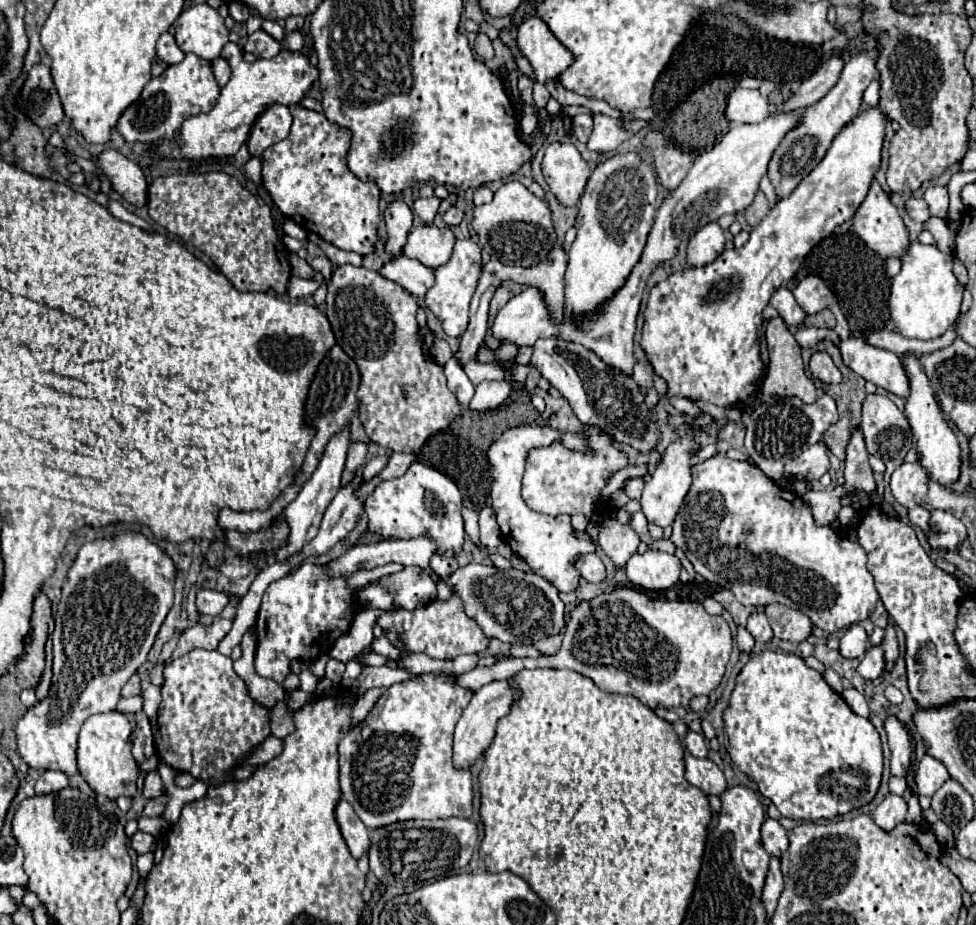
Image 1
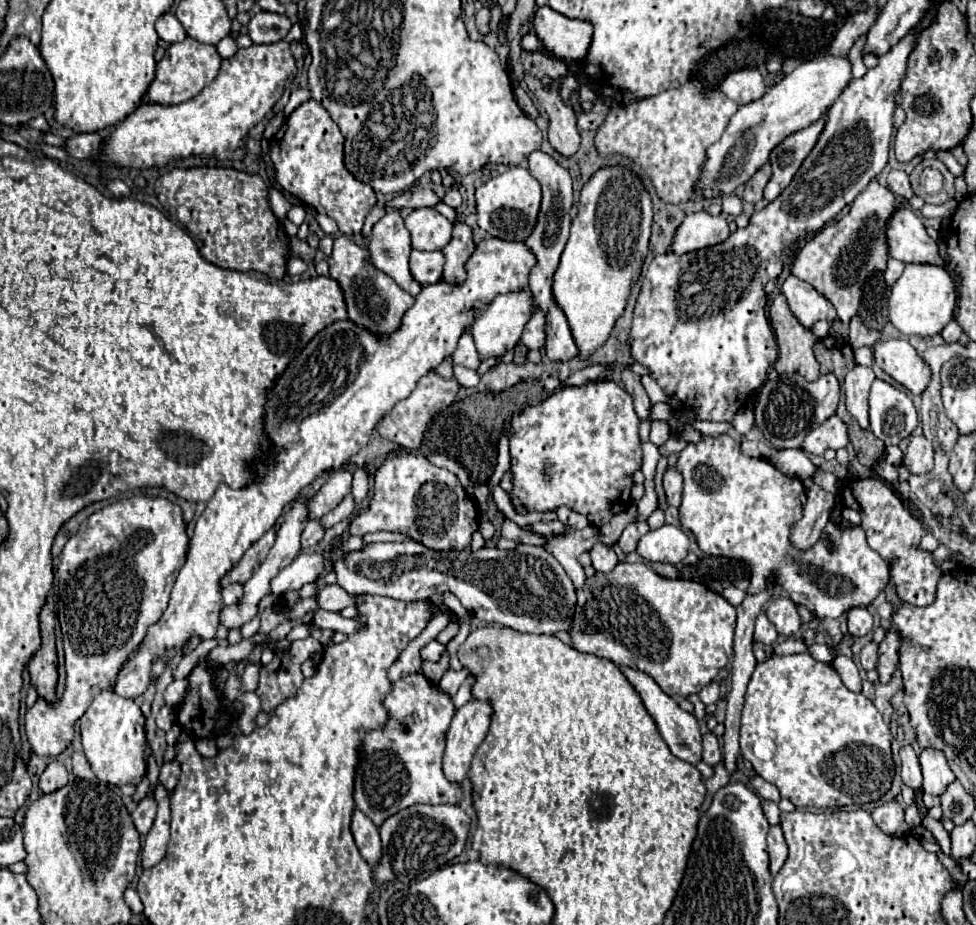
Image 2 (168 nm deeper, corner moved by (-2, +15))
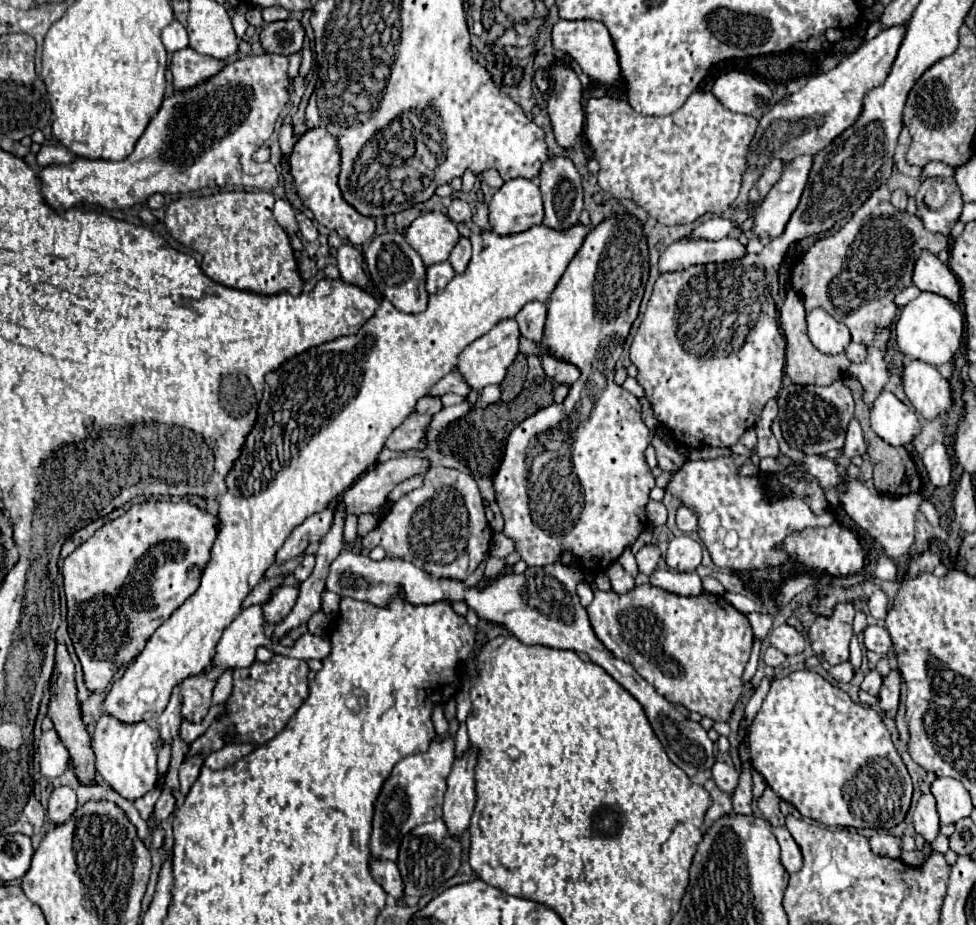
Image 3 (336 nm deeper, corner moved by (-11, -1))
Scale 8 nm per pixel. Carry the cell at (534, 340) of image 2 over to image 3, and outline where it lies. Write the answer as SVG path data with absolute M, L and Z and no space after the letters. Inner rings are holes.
M530 302L526 304L518 314L516 320L520 324L520 332L524 338L532 340L534 344L542 342L544 336L544 324L546 324L546 304L542 302Z

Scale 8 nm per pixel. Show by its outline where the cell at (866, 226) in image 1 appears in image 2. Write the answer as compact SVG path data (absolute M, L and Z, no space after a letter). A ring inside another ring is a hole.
M911 208L897 210L887 228L889 256L905 264L941 264L937 242L929 238L921 218Z

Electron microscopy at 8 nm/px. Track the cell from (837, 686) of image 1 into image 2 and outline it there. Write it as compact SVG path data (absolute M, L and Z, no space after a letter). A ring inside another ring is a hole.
M811 644L809 654L819 662L831 662L833 660L833 656L829 654L829 648L825 644Z

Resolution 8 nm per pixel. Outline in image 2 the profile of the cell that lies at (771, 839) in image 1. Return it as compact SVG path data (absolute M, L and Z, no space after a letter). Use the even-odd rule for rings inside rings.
M763 800L761 806L763 806L763 812L765 812L765 818L767 818L771 824L779 824L779 814L781 814L779 806L777 806L775 802L769 802L769 800Z

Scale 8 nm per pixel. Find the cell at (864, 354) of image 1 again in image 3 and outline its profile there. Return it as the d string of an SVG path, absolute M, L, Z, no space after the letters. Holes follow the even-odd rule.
M912 360L906 364L902 372L902 384L906 398L928 420L936 418L942 410L948 412L952 408L948 380L944 380L940 372L926 362Z

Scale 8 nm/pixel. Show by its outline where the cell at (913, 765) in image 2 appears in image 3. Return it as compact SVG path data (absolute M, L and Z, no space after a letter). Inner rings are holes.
M922 792L914 810L914 828L918 834L926 838L926 842L934 842L938 834L938 826L940 826L940 820L936 812L936 800L930 792Z

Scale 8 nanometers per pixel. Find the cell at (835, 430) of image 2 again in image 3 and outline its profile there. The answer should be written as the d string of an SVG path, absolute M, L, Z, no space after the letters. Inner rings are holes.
M856 418L850 420L850 426L846 430L846 442L842 448L842 454L852 460L856 456L862 456L866 452L866 444L864 444L864 436L862 436L862 428L858 424Z

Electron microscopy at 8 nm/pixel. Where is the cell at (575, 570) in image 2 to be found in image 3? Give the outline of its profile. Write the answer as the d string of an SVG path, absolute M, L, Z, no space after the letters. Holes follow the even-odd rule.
M582 580L582 582L578 584L578 596L580 596L580 604L582 604L582 606L588 606L588 604L592 602L592 598L594 598L592 586Z

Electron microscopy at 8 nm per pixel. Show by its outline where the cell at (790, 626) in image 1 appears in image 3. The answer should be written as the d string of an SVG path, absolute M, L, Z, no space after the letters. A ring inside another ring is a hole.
M782 624L778 628L774 628L768 636L770 644L776 646L780 652L784 652L786 656L794 656L794 654L802 654L806 648L806 640L804 636L792 628L790 624Z

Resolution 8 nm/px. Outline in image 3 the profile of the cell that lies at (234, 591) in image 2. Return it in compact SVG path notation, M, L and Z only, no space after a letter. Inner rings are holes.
M278 576L278 578L270 578L270 580L268 580L268 578L262 578L262 580L254 586L254 590L244 598L242 608L248 608L248 606L252 606L252 604L258 604L258 602L268 600L270 590L272 590L274 586L278 586L282 580L284 580L282 576Z

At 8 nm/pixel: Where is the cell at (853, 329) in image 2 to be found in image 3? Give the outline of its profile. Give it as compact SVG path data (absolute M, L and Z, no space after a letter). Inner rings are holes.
M850 344L846 348L846 356L852 360L852 362L864 362L866 360L866 346L864 344Z

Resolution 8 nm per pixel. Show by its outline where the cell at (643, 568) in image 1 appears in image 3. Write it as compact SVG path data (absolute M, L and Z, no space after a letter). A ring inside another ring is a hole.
M690 536L672 538L666 550L666 564L676 572L694 572L702 562L702 546Z

